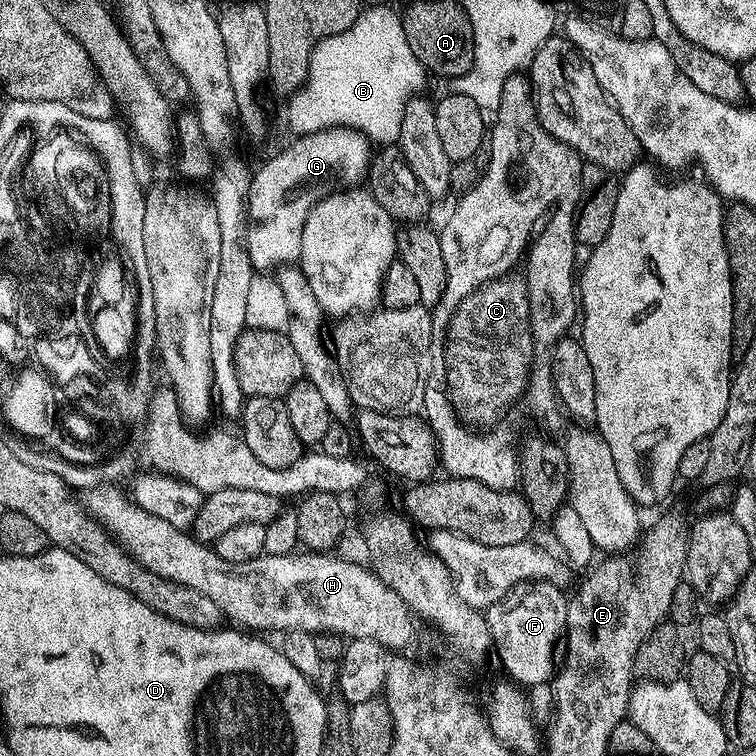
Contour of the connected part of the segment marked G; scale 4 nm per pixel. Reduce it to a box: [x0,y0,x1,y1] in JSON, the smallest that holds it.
[248,126,374,269]

